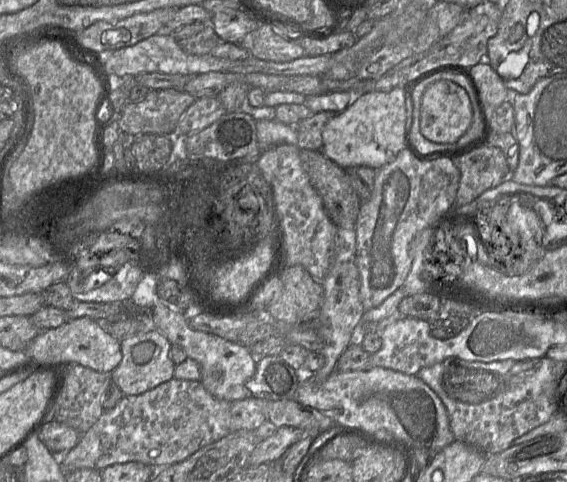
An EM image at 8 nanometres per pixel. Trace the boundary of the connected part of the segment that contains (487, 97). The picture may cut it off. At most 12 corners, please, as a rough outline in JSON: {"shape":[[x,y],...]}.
{"shape":[[487,61],[472,66],[472,81],[485,123],[509,99],[509,92]]}

